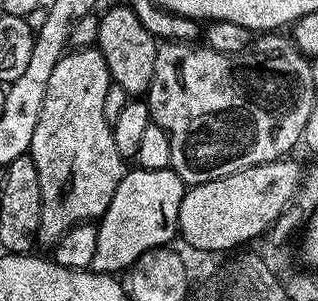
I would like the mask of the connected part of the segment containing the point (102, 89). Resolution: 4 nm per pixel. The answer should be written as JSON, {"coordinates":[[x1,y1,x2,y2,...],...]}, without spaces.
{"coordinates":[[95,45,68,50,49,77,45,105,41,105,41,117,37,117,37,130,29,152,33,165,37,165,37,181,41,181,41,221,37,236,40,244,53,245,78,223,102,219,105,209,109,209,109,201,113,201,113,193,117,193,117,185,125,174,125,161,117,153,109,111,107,115,107,90,112,87,105,57]]}

